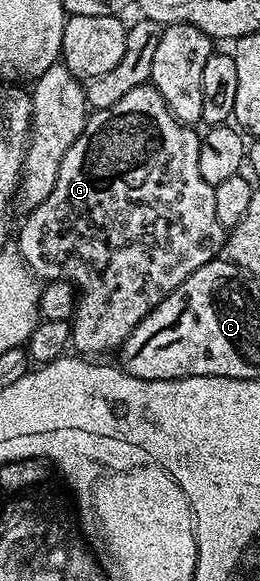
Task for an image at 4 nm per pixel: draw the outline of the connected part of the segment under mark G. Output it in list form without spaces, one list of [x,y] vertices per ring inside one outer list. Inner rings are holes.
[[[191,24],[165,25],[160,34],[160,43],[156,46],[152,58],[152,74],[149,82],[136,86],[136,90],[124,94],[124,98],[120,98],[120,102],[116,102],[113,106],[99,108],[89,113],[80,138],[76,138],[76,142],[72,142],[72,150],[68,150],[68,154],[64,154],[64,162],[60,162],[60,174],[56,174],[56,186],[52,186],[52,194],[48,194],[48,198],[44,202],[40,202],[40,206],[36,206],[27,215],[30,217],[23,222],[22,229],[18,232],[18,241],[16,241],[18,252],[26,267],[38,277],[39,281],[69,280],[74,285],[76,303],[70,324],[70,344],[73,351],[83,357],[98,358],[101,357],[98,356],[101,352],[112,351],[111,353],[113,353],[115,350],[121,349],[128,334],[132,334],[132,330],[136,330],[139,322],[153,308],[160,306],[160,302],[164,302],[164,298],[168,298],[168,294],[172,294],[172,290],[176,290],[176,286],[180,286],[180,282],[184,282],[192,273],[200,270],[200,266],[215,259],[223,251],[228,239],[228,232],[222,227],[220,218],[216,218],[214,185],[204,182],[204,178],[200,178],[200,136],[197,131],[194,133],[186,125],[194,123],[197,125],[202,119],[204,98],[200,94],[200,81],[203,78],[204,66],[208,63],[208,58],[214,55],[215,51],[215,41],[211,40],[208,34],[204,34],[204,30]]]

